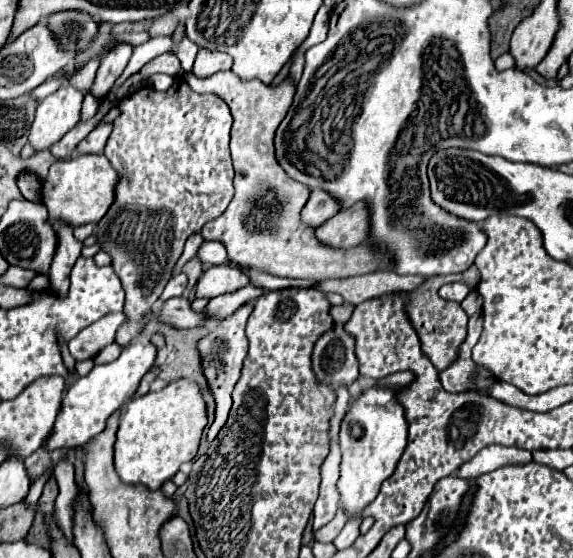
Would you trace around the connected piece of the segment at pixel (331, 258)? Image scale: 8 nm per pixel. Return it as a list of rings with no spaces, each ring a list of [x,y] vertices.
[[[231,70],[215,72],[207,78],[187,72],[183,74],[183,80],[195,92],[217,94],[227,102],[233,114],[231,156],[235,168],[235,194],[227,210],[203,226],[201,236],[205,240],[221,240],[227,248],[229,260],[279,278],[347,278],[353,274],[369,274],[389,264],[387,256],[379,250],[373,250],[369,244],[359,244],[351,250],[321,246],[315,238],[315,230],[301,224],[299,212],[305,206],[311,190],[307,186],[299,186],[299,182],[293,182],[281,170],[281,166],[277,166],[273,150],[275,130],[291,108],[295,96],[295,82],[289,76],[277,86],[263,84],[261,80],[243,82]]]

